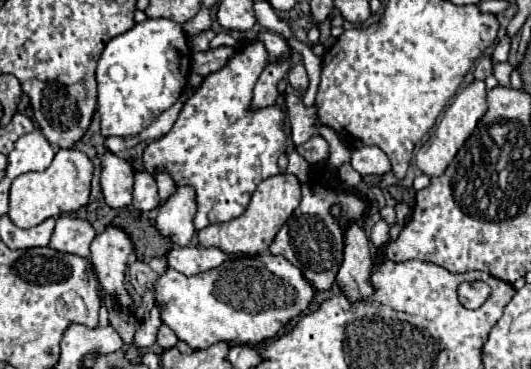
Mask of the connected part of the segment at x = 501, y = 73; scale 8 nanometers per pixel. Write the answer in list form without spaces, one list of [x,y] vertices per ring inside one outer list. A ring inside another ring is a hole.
[[[505,62],[505,64],[495,64],[495,78],[501,82],[501,86],[509,86],[509,76],[511,76],[511,66],[509,66],[509,62]]]

